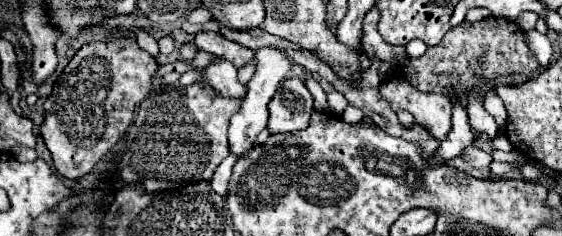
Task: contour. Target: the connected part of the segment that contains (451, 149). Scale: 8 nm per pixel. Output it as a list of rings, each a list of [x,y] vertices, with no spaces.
[[[451,99],[451,101],[453,101],[453,127],[451,127],[447,139],[439,143],[439,149],[435,151],[435,155],[427,159],[429,165],[445,165],[447,161],[461,155],[461,151],[467,145],[471,145],[471,141],[473,141],[473,133],[469,129],[465,109],[461,107],[459,101],[455,101],[455,99]]]

